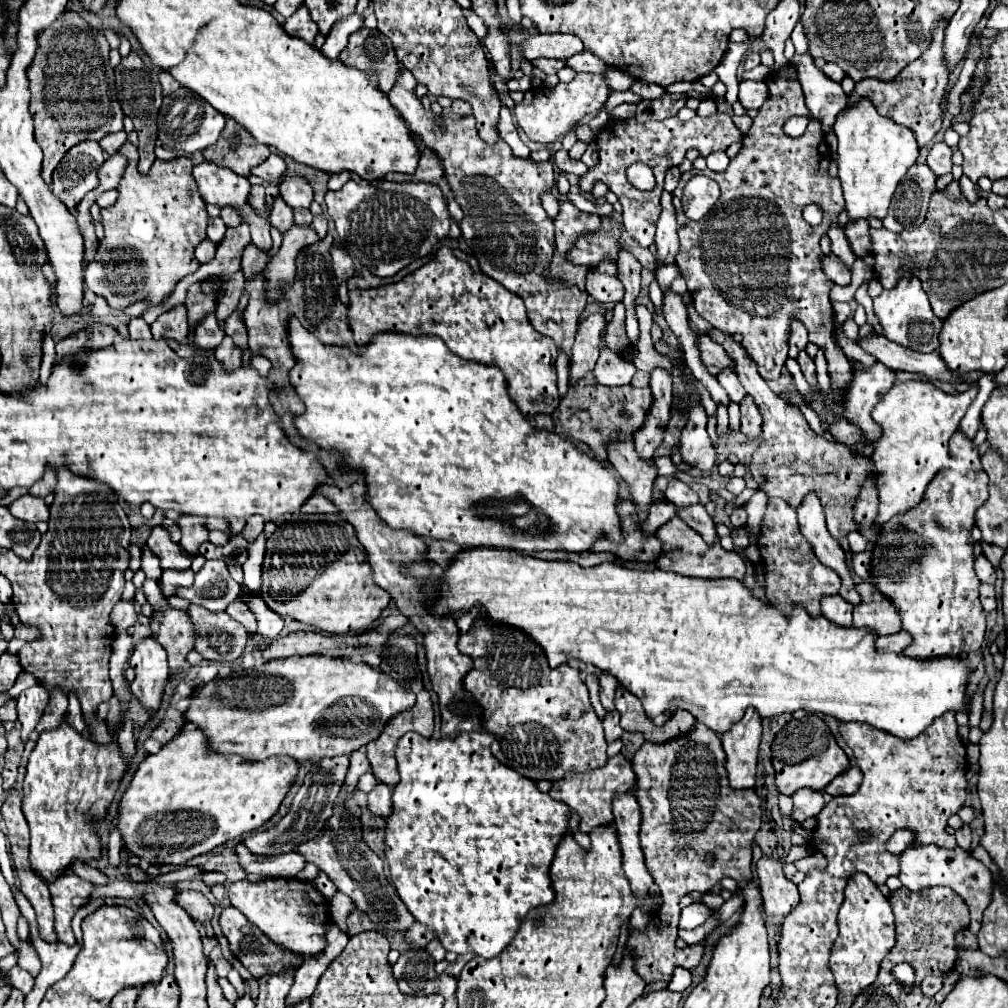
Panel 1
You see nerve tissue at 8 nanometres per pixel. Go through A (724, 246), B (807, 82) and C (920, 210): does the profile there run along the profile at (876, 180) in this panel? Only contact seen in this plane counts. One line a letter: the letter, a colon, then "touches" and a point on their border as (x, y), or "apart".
A: touches (842, 191)
B: touches (837, 114)
C: touches (895, 189)

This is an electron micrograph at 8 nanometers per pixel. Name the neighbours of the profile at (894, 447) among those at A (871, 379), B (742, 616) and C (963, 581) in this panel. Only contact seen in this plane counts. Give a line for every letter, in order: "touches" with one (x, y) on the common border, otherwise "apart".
A: touches (873, 417)
B: apart
C: touches (917, 503)

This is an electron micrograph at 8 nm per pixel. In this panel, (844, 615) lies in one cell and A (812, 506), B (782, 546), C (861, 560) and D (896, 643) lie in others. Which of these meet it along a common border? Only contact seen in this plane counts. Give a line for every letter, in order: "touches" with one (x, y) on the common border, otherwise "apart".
A: touches (845, 599)
B: touches (823, 597)
C: apart
D: apart

